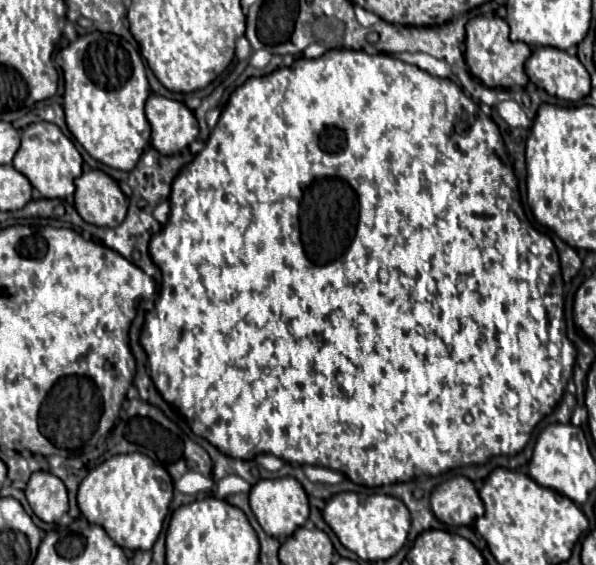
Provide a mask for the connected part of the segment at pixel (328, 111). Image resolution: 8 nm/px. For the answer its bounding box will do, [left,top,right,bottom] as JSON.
[140,48,576,488]

